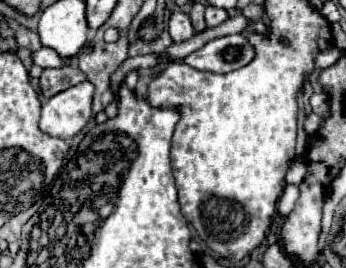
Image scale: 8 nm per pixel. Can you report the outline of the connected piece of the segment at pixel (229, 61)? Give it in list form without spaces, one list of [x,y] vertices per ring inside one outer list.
[[[245,34],[223,36],[207,42],[201,50],[185,58],[185,62],[197,70],[227,74],[247,66],[255,56],[253,46]]]

